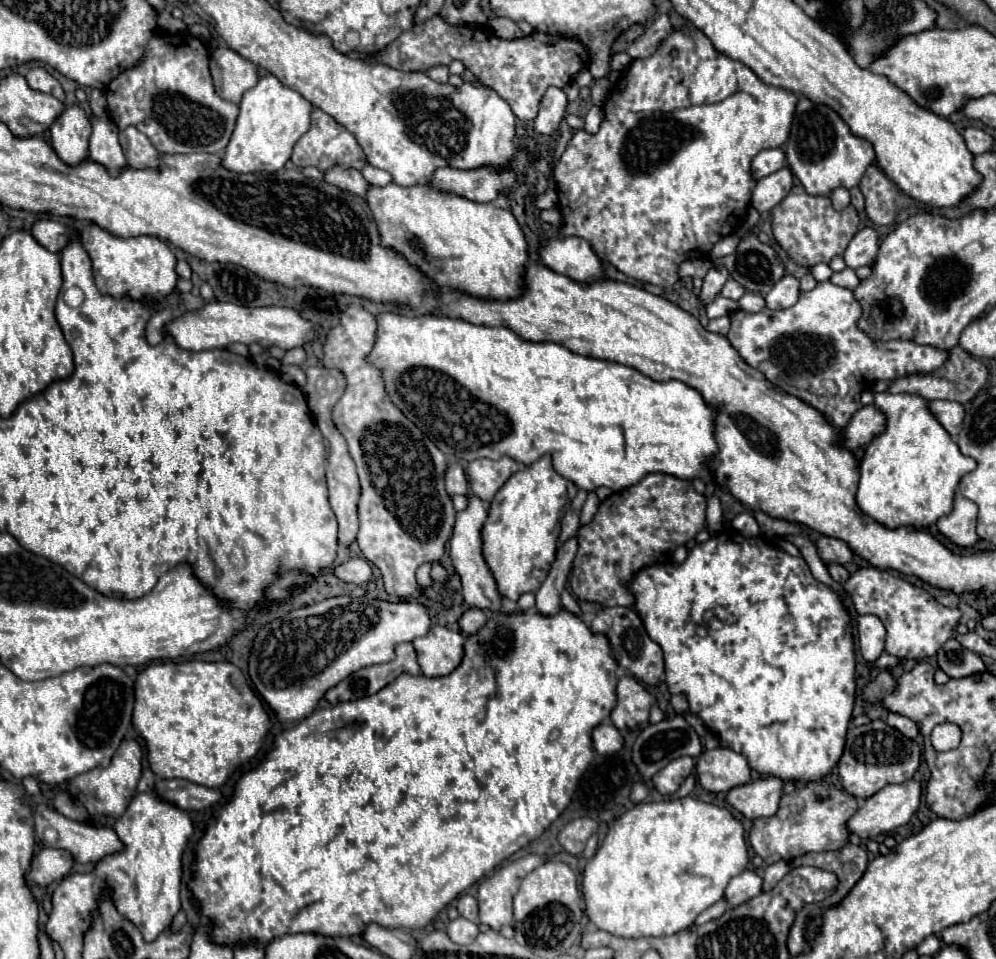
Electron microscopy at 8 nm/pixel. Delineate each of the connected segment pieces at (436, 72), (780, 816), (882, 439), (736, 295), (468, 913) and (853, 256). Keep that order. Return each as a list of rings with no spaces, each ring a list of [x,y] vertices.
[[[436,65],[436,67],[428,67],[426,75],[438,83],[446,83],[448,81],[448,67],[446,65]]]
[[[824,779],[804,781],[794,793],[782,797],[776,815],[754,821],[748,835],[750,845],[766,865],[776,863],[778,859],[794,859],[810,851],[838,851],[850,839],[846,821],[856,813],[856,809],[858,801],[854,795],[830,785]]]
[[[874,392],[874,405],[886,415],[886,429],[880,435],[876,435],[866,447],[864,459],[860,463],[856,503],[866,515],[874,517],[878,523],[892,527],[892,529],[900,525],[930,527],[940,517],[950,513],[952,503],[954,503],[954,491],[960,479],[966,473],[976,469],[976,461],[960,453],[958,445],[952,441],[948,431],[932,415],[928,407],[928,399],[920,395],[906,395],[906,393],[890,395],[889,392]]]
[[[728,279],[728,281],[726,281],[726,285],[724,285],[724,287],[722,287],[722,291],[720,291],[720,295],[722,295],[722,297],[734,299],[734,301],[738,301],[744,293],[746,293],[746,289],[742,289],[742,285],[738,285],[734,279]]]
[[[462,895],[462,897],[458,899],[456,909],[458,909],[458,913],[460,913],[462,917],[478,923],[478,903],[476,903],[476,899],[474,899],[472,895]]]
[[[864,227],[856,233],[856,237],[850,241],[846,253],[844,253],[844,261],[850,269],[858,269],[858,267],[872,267],[878,255],[878,233],[872,227]]]

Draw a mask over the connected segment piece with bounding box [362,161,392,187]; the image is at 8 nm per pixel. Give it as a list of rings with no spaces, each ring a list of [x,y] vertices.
[[[364,161],[362,175],[364,175],[364,179],[366,179],[368,183],[372,183],[372,185],[380,185],[380,187],[392,181],[392,177],[390,177],[388,171],[384,171],[384,169],[376,169],[376,167],[372,167],[368,161]]]

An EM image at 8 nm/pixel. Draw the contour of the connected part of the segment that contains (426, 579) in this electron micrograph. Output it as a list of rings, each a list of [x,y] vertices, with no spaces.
[[[422,563],[416,571],[416,579],[422,587],[430,587],[432,585],[432,577],[430,577],[430,569],[432,569],[432,563]]]

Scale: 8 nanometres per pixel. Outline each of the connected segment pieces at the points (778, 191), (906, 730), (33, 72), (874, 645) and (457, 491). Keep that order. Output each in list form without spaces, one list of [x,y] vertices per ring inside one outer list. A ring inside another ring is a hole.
[[[782,167],[780,171],[756,181],[752,195],[750,195],[750,205],[756,211],[772,211],[778,201],[786,197],[786,193],[792,187],[792,173],[788,167]]]
[[[888,713],[888,725],[894,727],[894,729],[898,729],[898,731],[900,731],[904,737],[908,737],[908,739],[914,739],[914,737],[918,735],[916,723],[910,721],[908,717],[898,715],[898,713]]]
[[[34,67],[26,73],[26,81],[32,89],[42,91],[42,93],[50,93],[54,97],[58,97],[58,101],[64,101],[64,91],[60,87],[60,83],[44,69],[44,67]]]
[[[860,615],[858,617],[858,641],[860,641],[860,653],[868,663],[874,663],[882,651],[886,641],[886,629],[882,621],[874,615]]]
[[[450,463],[444,479],[446,479],[448,495],[466,495],[468,493],[468,481],[466,481],[464,469],[458,463]]]

